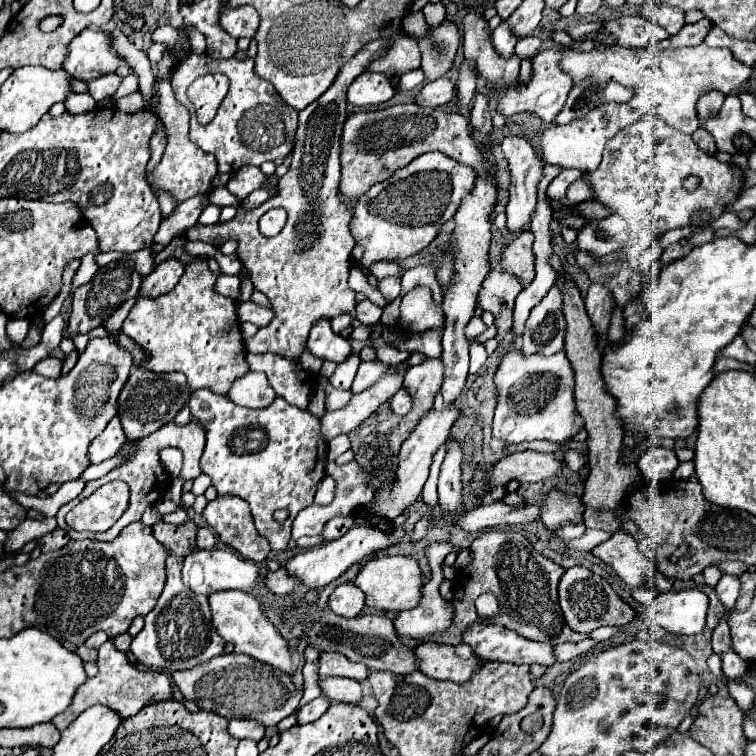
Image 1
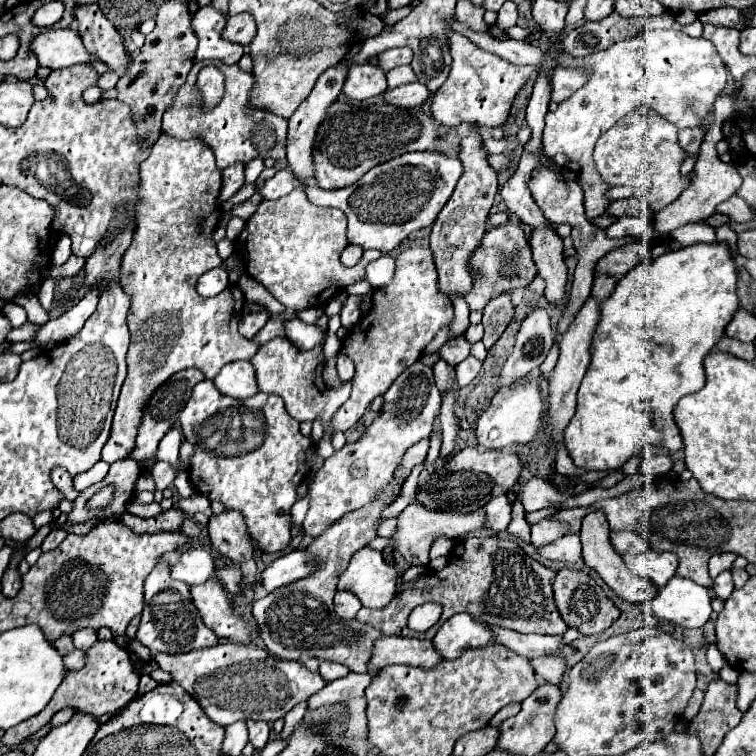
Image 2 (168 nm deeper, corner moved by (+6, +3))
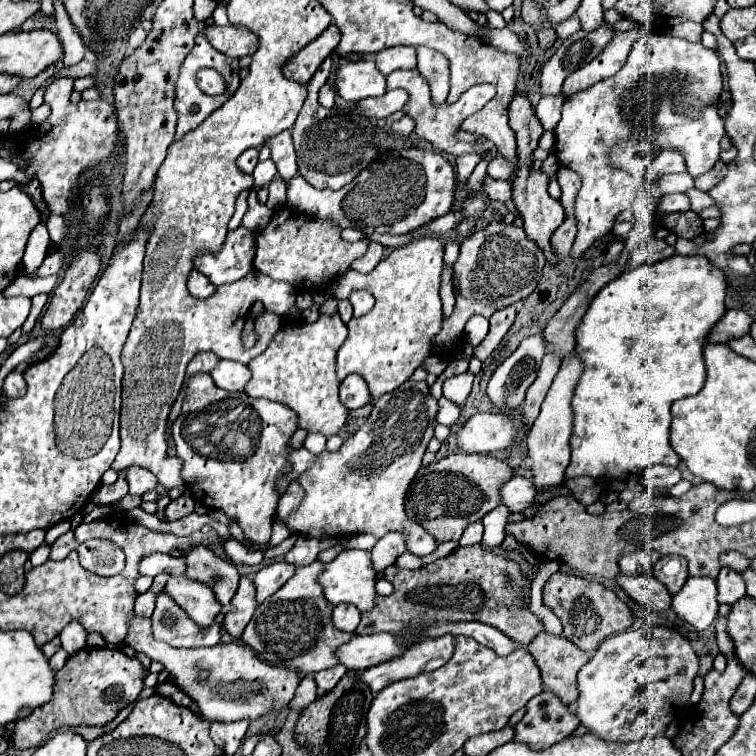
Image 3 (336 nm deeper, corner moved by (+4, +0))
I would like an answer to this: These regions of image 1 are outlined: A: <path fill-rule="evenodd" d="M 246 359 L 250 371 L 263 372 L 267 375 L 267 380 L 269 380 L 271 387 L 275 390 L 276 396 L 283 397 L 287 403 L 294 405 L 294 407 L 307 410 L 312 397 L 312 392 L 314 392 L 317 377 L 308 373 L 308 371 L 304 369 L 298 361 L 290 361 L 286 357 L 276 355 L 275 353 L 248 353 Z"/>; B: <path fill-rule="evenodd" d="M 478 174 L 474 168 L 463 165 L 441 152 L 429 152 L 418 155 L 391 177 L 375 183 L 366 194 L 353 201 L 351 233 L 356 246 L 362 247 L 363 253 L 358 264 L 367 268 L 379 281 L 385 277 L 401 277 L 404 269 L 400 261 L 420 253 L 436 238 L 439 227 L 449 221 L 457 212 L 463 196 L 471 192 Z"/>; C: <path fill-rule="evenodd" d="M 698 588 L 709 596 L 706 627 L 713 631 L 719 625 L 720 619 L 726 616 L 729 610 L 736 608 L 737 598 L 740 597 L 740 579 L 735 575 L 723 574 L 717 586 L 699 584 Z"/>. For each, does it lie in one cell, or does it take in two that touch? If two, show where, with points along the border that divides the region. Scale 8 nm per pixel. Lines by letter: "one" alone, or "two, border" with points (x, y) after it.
A: one
B: two, border (398, 262), (383, 259), (375, 260), (368, 268)
C: two, border (714, 587), (720, 602), (728, 611)

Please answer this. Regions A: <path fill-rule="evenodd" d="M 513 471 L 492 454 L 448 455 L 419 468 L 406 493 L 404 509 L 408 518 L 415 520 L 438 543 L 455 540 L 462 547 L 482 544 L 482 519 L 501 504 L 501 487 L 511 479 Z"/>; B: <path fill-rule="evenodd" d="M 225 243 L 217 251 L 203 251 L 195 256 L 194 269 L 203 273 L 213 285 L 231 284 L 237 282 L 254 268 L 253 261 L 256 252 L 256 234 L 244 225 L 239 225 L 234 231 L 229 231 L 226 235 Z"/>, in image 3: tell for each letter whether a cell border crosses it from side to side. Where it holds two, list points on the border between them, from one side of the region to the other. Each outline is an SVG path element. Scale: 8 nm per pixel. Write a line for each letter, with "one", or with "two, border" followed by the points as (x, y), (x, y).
A: two, border (481, 520), (471, 522), (462, 531), (458, 541)
B: one

